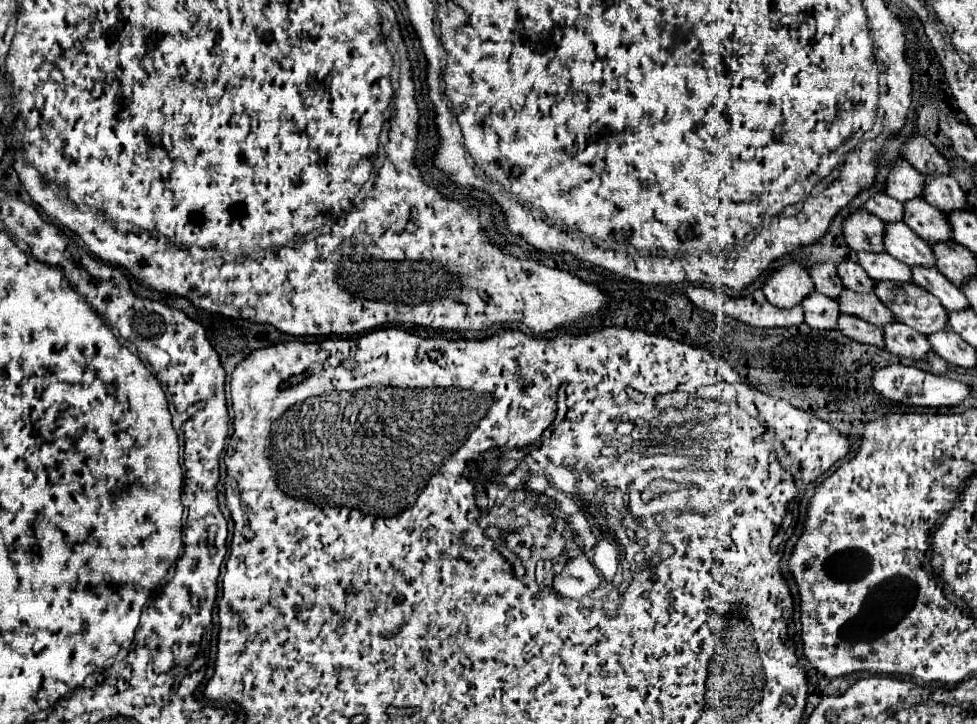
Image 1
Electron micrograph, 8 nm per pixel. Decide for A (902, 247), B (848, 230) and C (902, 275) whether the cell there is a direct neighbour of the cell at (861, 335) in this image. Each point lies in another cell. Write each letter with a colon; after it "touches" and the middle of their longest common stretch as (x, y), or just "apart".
A: apart
B: apart
C: apart

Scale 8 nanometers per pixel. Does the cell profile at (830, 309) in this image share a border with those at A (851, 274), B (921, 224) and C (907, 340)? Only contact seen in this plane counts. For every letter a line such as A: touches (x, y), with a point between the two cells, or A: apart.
A: apart
B: apart
C: apart

